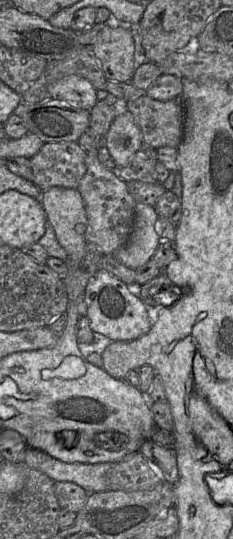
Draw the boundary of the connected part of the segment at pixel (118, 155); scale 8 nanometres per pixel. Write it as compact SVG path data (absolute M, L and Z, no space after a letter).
M129 111L113 120L106 136L106 147L116 167L127 165L143 144L142 132Z

